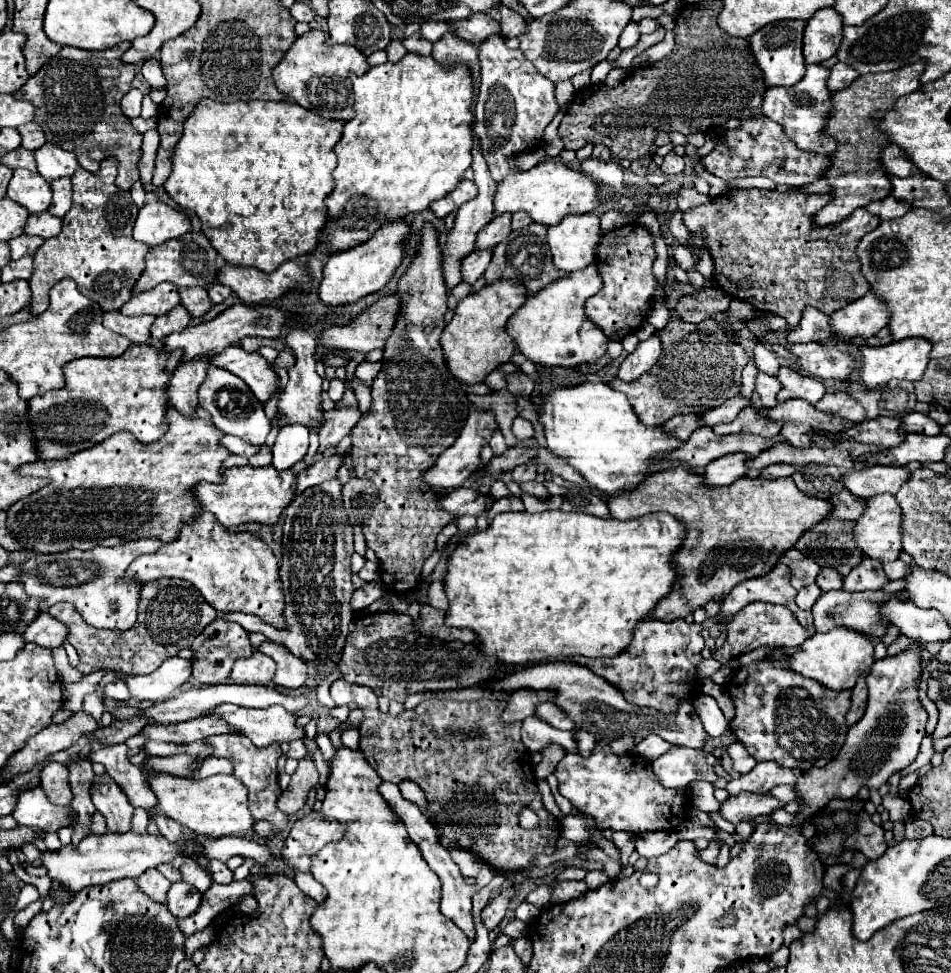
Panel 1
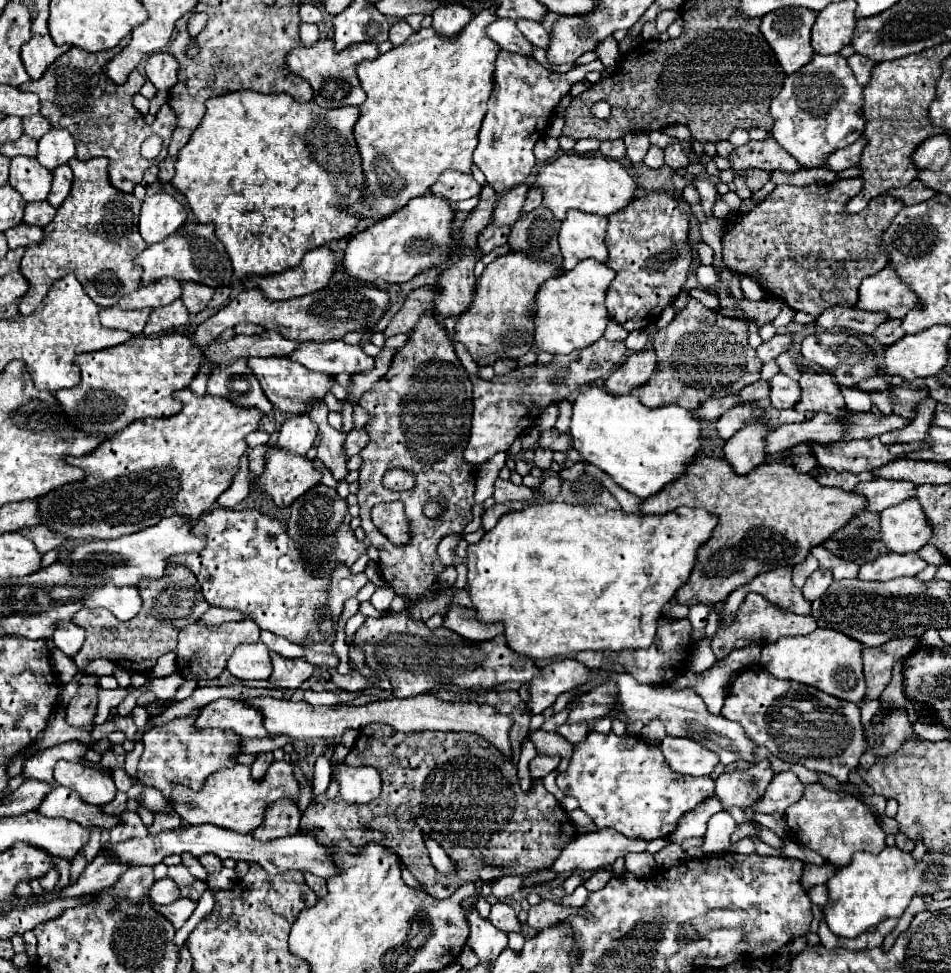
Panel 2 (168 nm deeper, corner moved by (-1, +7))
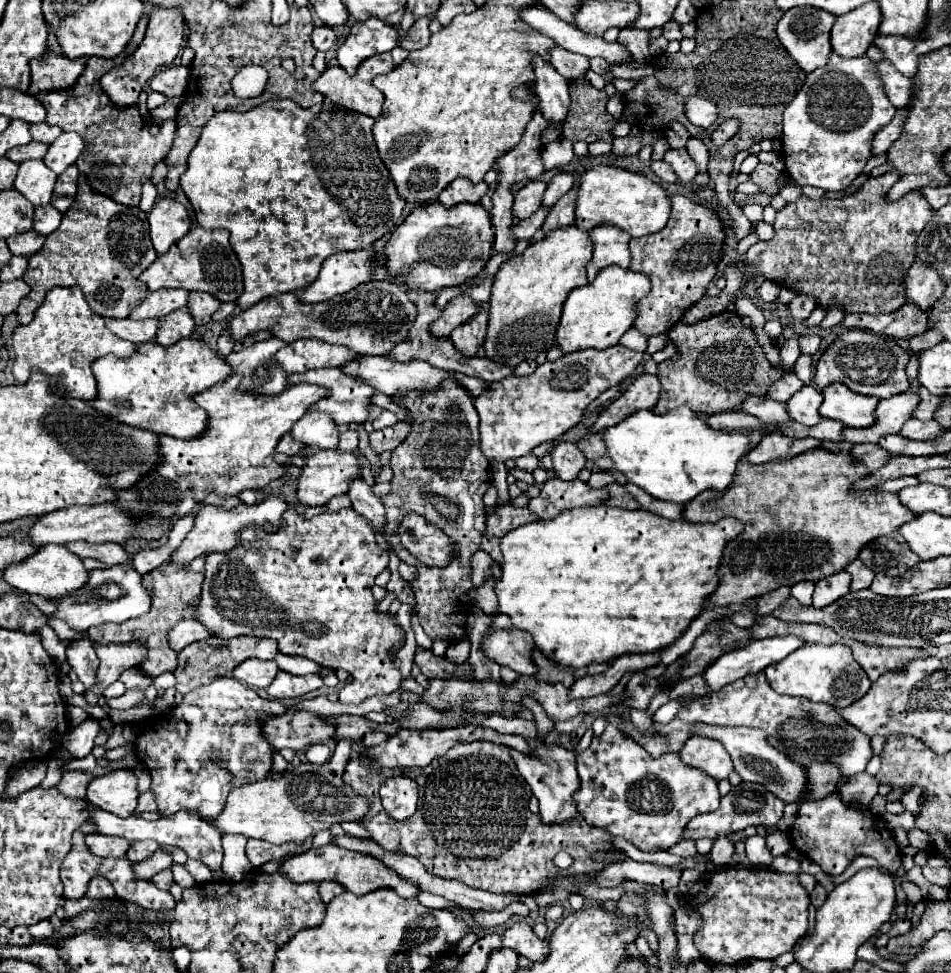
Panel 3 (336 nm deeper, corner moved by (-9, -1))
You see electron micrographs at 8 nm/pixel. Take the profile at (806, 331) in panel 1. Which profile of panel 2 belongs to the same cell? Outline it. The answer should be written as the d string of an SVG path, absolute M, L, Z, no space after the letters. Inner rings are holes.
M830 307L826 309L816 323L832 333L838 331L858 331L858 333L874 333L880 323L888 321L888 315L884 311L858 311L858 307Z

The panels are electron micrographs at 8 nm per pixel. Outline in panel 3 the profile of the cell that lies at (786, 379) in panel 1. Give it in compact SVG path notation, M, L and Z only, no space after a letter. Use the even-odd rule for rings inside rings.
M830 383L822 389L822 405L820 415L840 421L848 427L870 427L874 423L874 407L878 399L858 395L842 383Z

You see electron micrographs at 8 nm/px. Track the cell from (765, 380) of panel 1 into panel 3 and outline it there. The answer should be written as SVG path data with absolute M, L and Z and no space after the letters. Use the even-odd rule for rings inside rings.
M804 385L798 393L794 393L786 401L786 411L794 421L804 425L814 425L818 423L818 419L822 419L818 415L820 403L822 403L822 393L810 385Z

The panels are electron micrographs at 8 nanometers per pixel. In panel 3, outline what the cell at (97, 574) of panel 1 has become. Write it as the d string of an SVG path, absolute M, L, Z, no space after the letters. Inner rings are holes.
M270 497L270 499L264 499L262 503L256 503L256 505L240 505L240 507L234 507L230 511L224 511L220 507L214 507L214 505L204 505L196 513L196 521L194 521L192 531L186 535L182 545L176 551L170 553L168 563L178 565L178 567L186 567L192 559L200 557L200 555L230 551L230 547L238 545L238 533L244 527L248 527L248 525L264 525L268 531L272 531L272 529L278 527L278 521L280 521L284 511L286 511L286 501L280 499L280 497Z

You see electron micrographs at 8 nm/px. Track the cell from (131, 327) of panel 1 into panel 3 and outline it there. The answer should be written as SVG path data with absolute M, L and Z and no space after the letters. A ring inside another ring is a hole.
M128 317L126 319L106 319L106 327L120 339L126 339L134 345L142 345L156 337L158 319L142 319L142 321L134 321Z

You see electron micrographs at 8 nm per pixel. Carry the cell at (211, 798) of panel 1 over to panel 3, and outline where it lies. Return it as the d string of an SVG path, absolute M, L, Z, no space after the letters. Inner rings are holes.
M352 741L338 743L332 759L324 763L320 771L286 771L280 779L266 777L256 783L234 787L222 813L208 821L224 835L240 833L246 837L266 839L270 843L304 843L306 837L312 837L320 829L328 829L332 823L358 821L366 813L366 799L358 797L348 785L342 783L342 773L352 753L350 745Z

